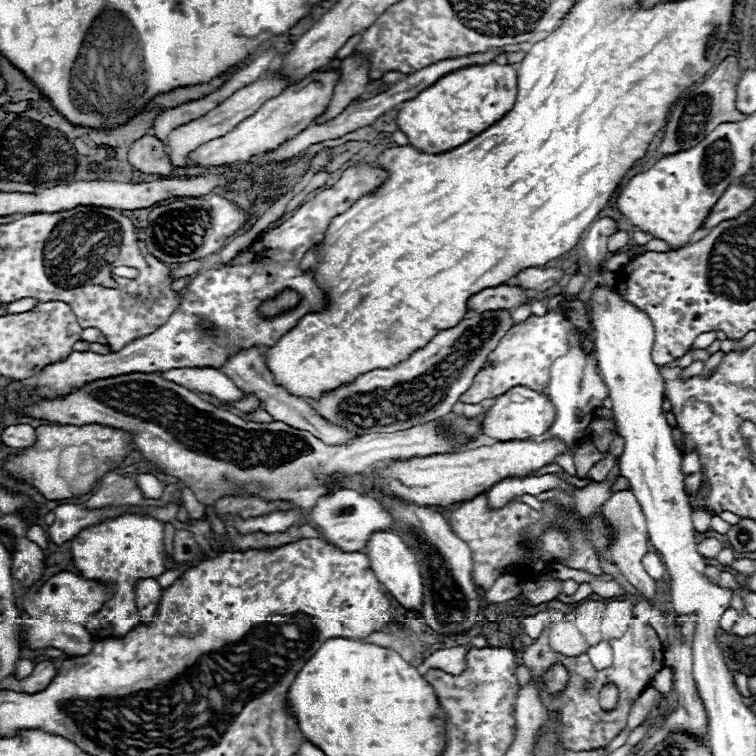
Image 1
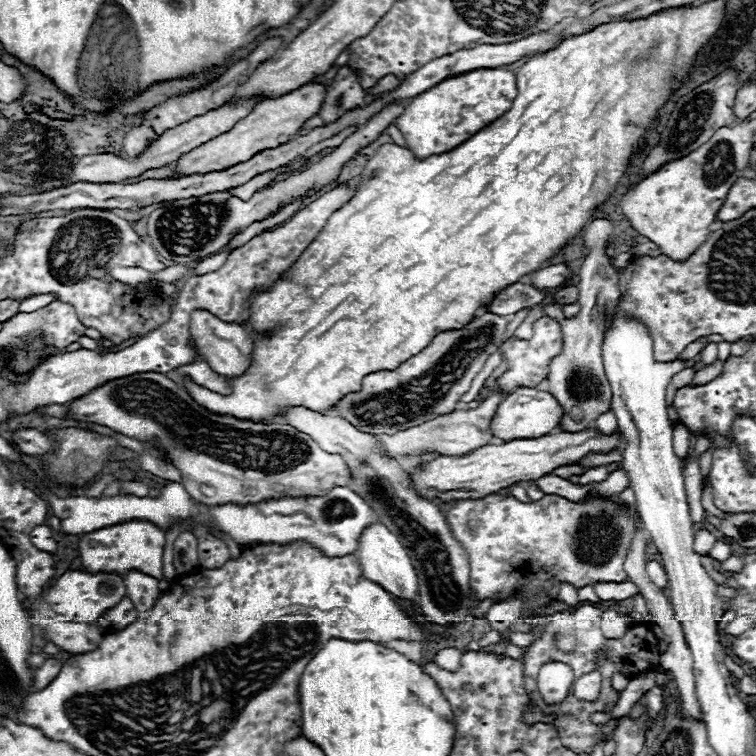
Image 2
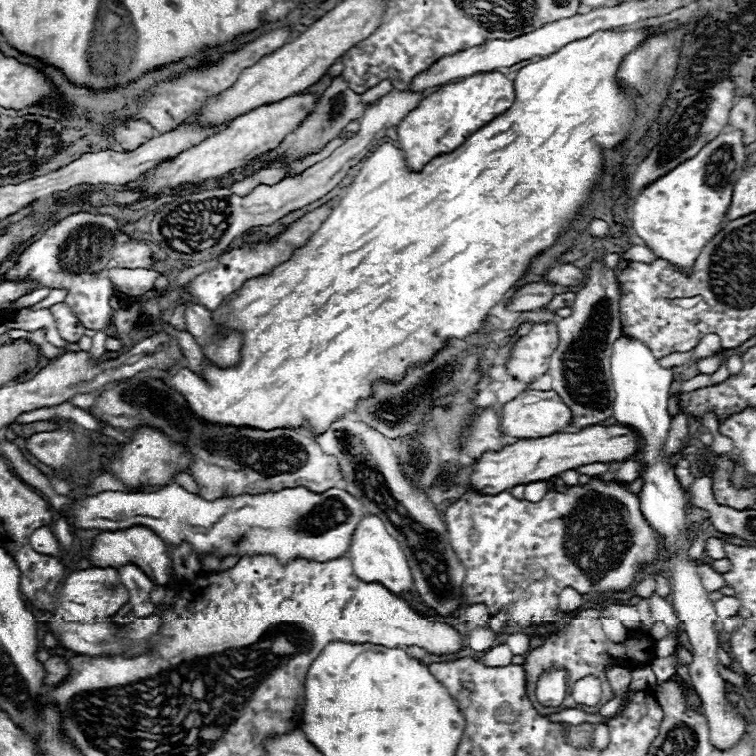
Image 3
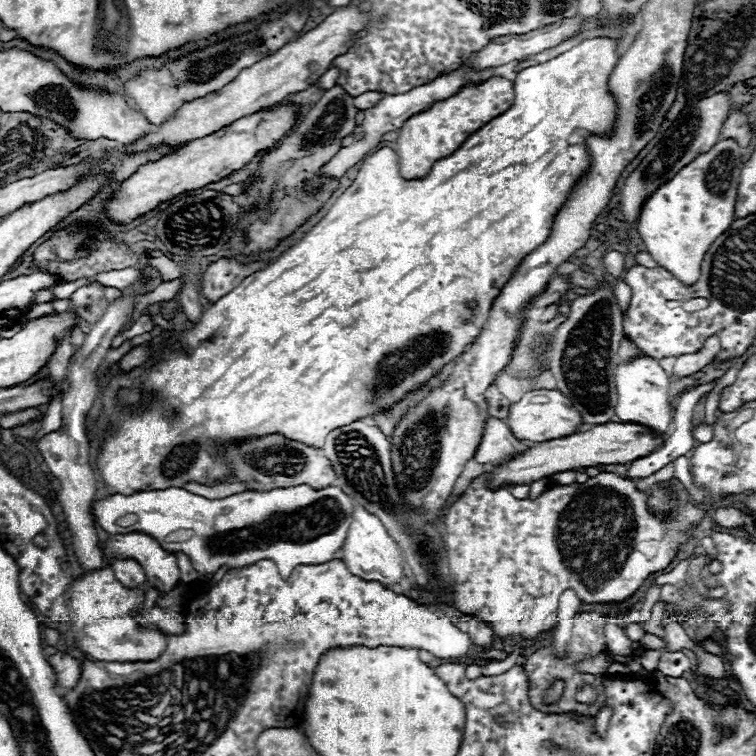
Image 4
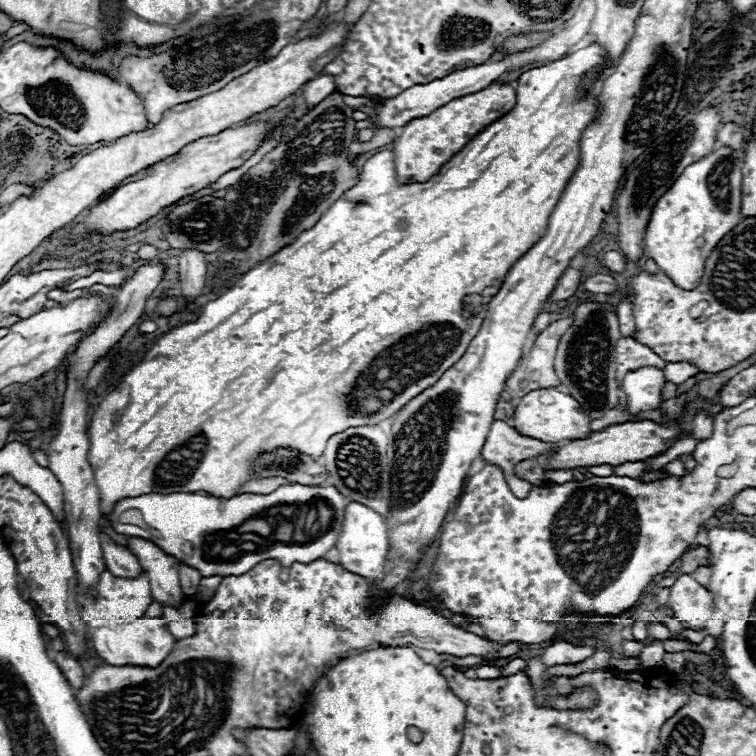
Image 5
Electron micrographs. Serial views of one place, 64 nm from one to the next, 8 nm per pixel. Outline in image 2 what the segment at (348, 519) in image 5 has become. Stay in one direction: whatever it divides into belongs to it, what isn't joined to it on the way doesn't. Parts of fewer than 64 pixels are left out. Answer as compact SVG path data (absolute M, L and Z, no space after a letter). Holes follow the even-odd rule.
M374 522L362 530L358 550L354 552L354 556L360 560L362 576L372 582L378 582L382 588L386 588L386 592L406 600L414 600L418 596L418 578L410 562L410 556L406 554L398 538L382 522Z

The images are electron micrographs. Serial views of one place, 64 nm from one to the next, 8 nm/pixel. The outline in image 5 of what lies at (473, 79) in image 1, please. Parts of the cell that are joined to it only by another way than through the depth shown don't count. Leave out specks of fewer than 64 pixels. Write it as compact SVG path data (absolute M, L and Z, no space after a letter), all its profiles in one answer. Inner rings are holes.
M490 84L488 88L462 96L456 100L450 100L448 104L440 106L428 116L414 118L410 120L404 128L402 134L398 136L394 144L394 164L396 164L396 176L398 182L406 180L428 180L432 178L454 154L458 154L466 146L466 136L472 138L478 132L482 132L486 126L496 122L500 116L508 114L516 104L516 92L510 84Z

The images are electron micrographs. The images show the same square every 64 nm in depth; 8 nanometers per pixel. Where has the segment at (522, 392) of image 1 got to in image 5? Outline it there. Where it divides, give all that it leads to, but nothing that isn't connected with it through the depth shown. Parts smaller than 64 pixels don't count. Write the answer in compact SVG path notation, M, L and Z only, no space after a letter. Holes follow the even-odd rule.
M556 388L532 390L520 400L514 412L514 428L518 428L524 436L534 436L536 440L546 440L554 444L562 440L576 440L576 438L590 436L592 434L590 422L592 422L590 416L580 408L580 404L572 396Z

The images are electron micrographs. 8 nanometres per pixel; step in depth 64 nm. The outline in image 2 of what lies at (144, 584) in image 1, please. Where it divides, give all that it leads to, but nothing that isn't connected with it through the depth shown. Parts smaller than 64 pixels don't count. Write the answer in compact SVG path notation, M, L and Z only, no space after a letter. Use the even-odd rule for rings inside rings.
M130 570L124 576L124 584L128 590L128 598L132 600L134 610L138 614L146 614L150 612L150 608L154 608L160 592L156 578L150 578L138 570Z

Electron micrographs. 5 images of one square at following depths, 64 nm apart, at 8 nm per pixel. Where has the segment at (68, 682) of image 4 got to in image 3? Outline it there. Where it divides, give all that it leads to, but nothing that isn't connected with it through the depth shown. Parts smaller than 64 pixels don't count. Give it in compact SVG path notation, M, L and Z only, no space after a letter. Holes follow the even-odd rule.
M52 656L44 662L44 668L48 672L46 676L46 686L58 686L60 682L64 682L70 674L70 668L68 668L68 662L62 658L62 656Z

